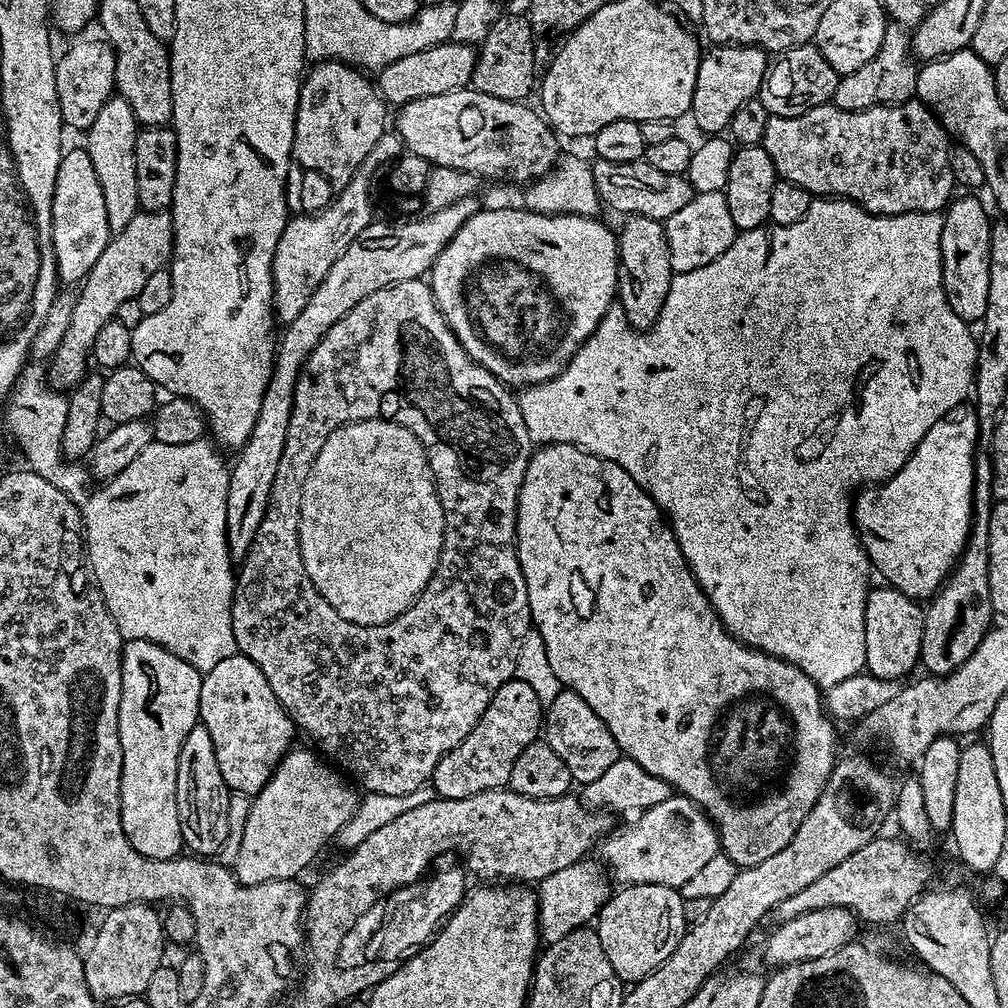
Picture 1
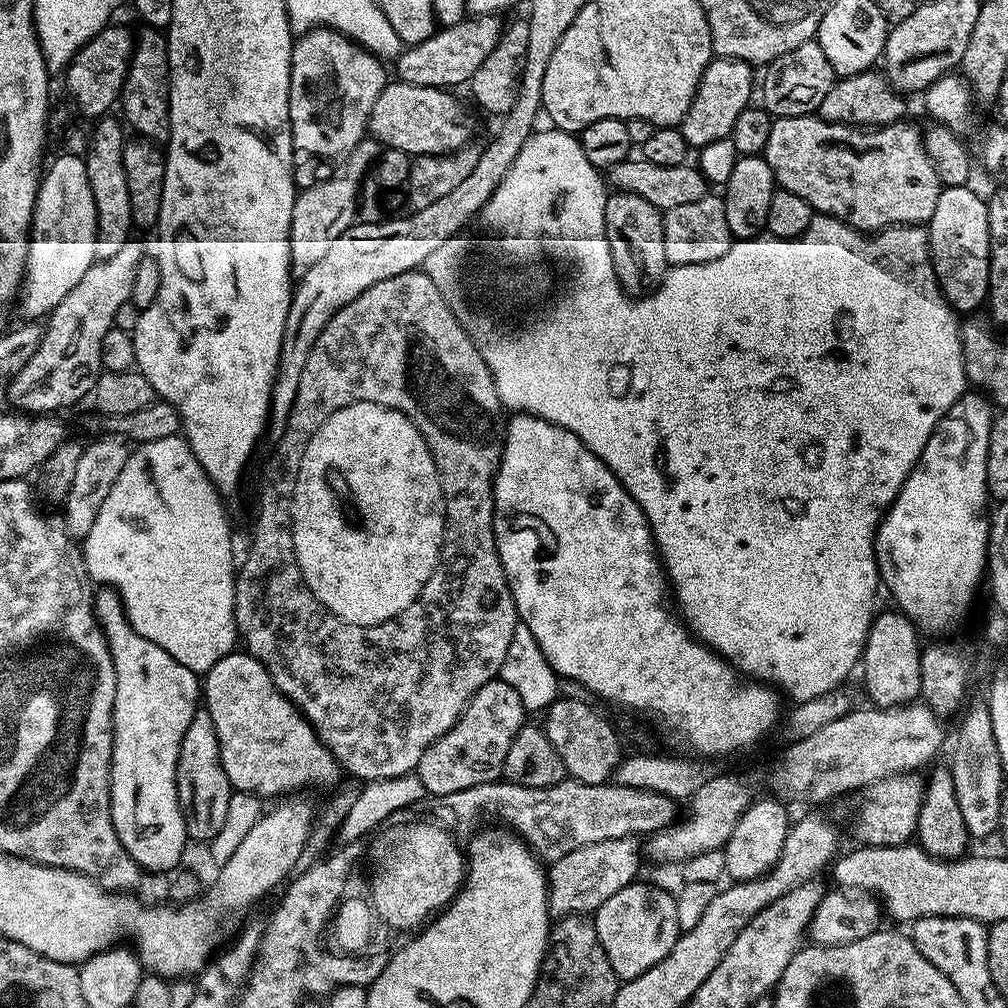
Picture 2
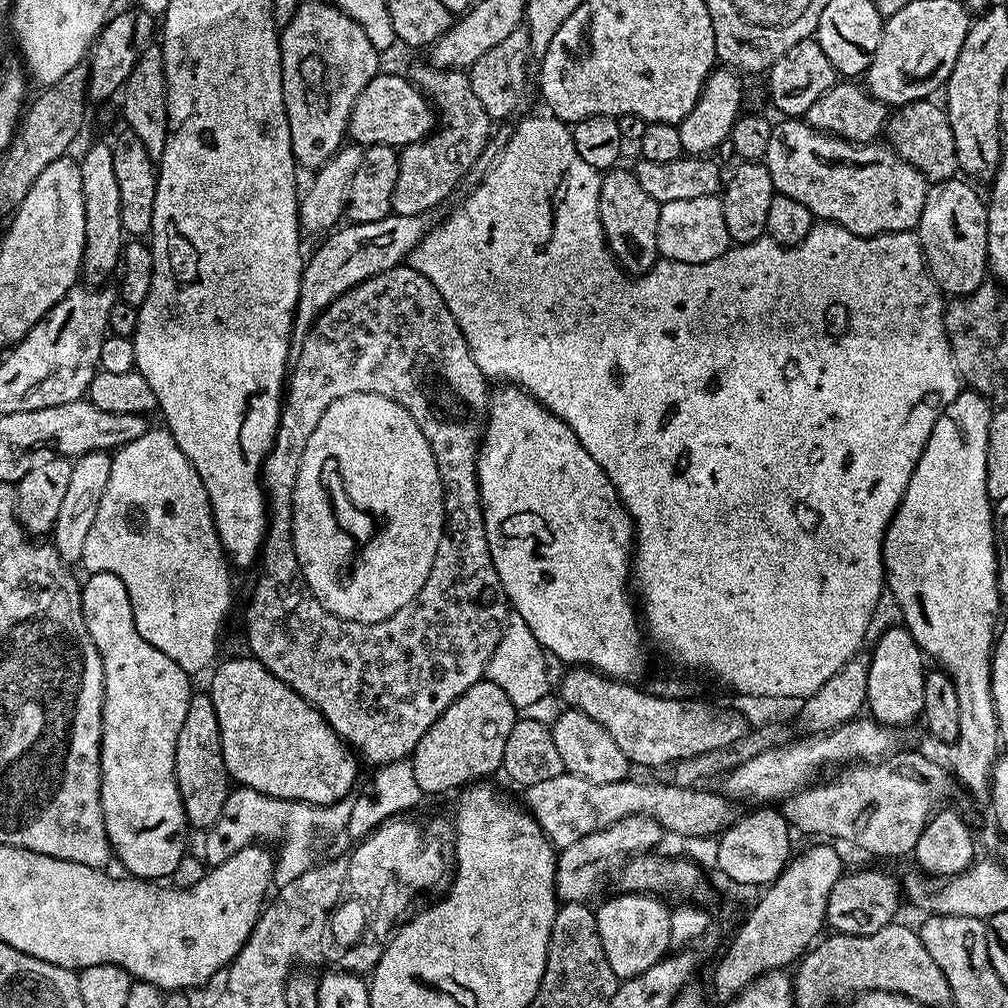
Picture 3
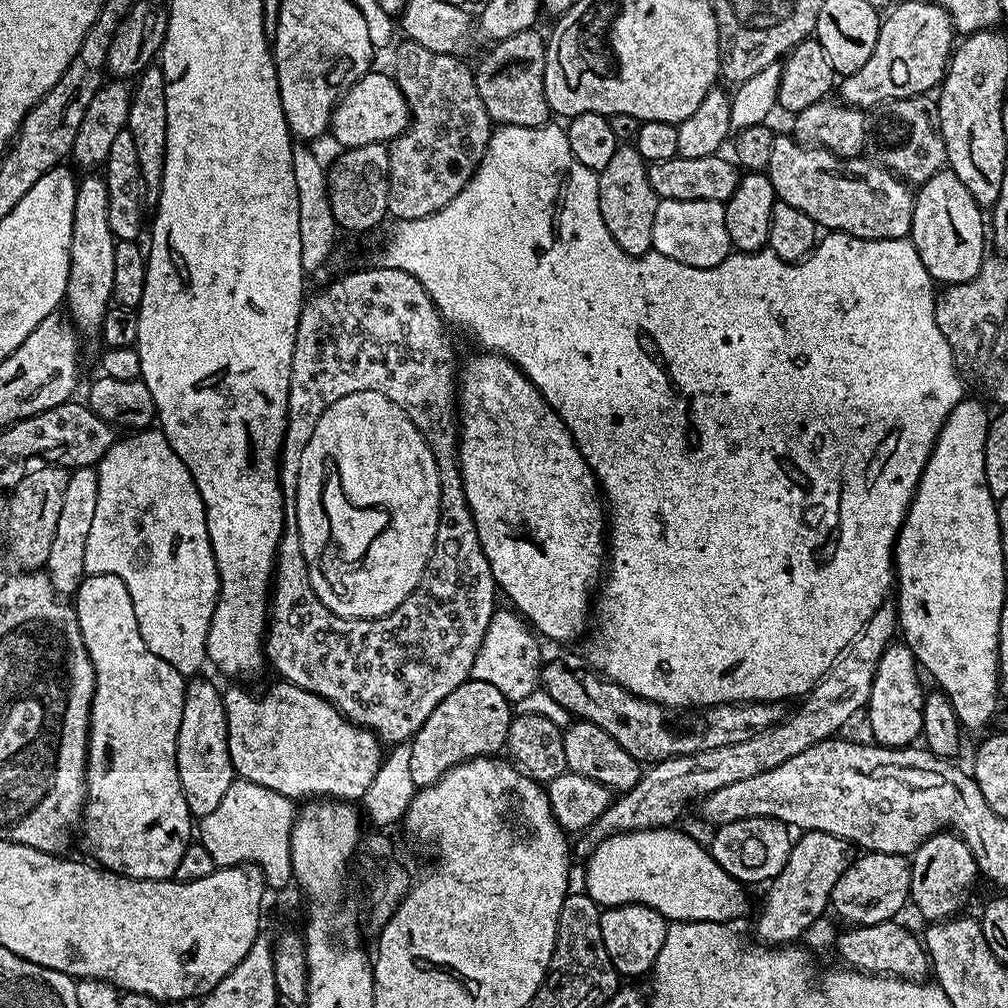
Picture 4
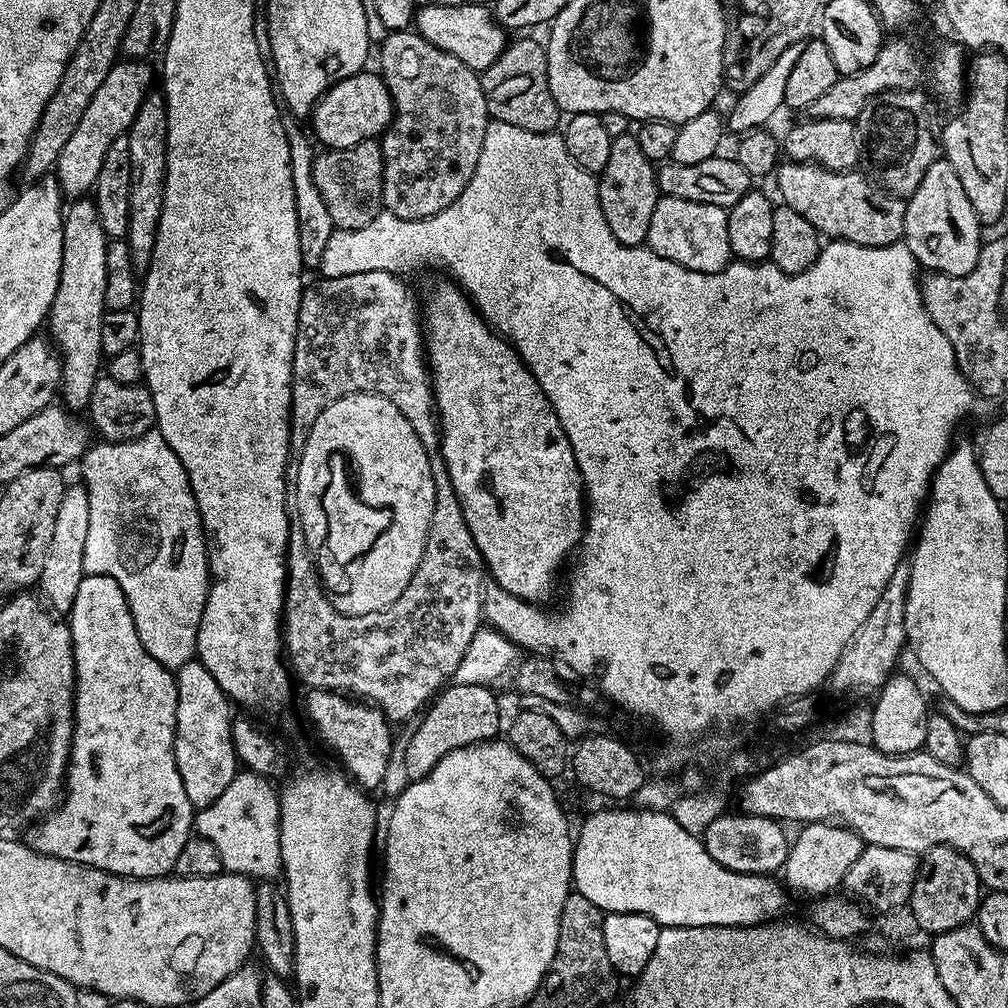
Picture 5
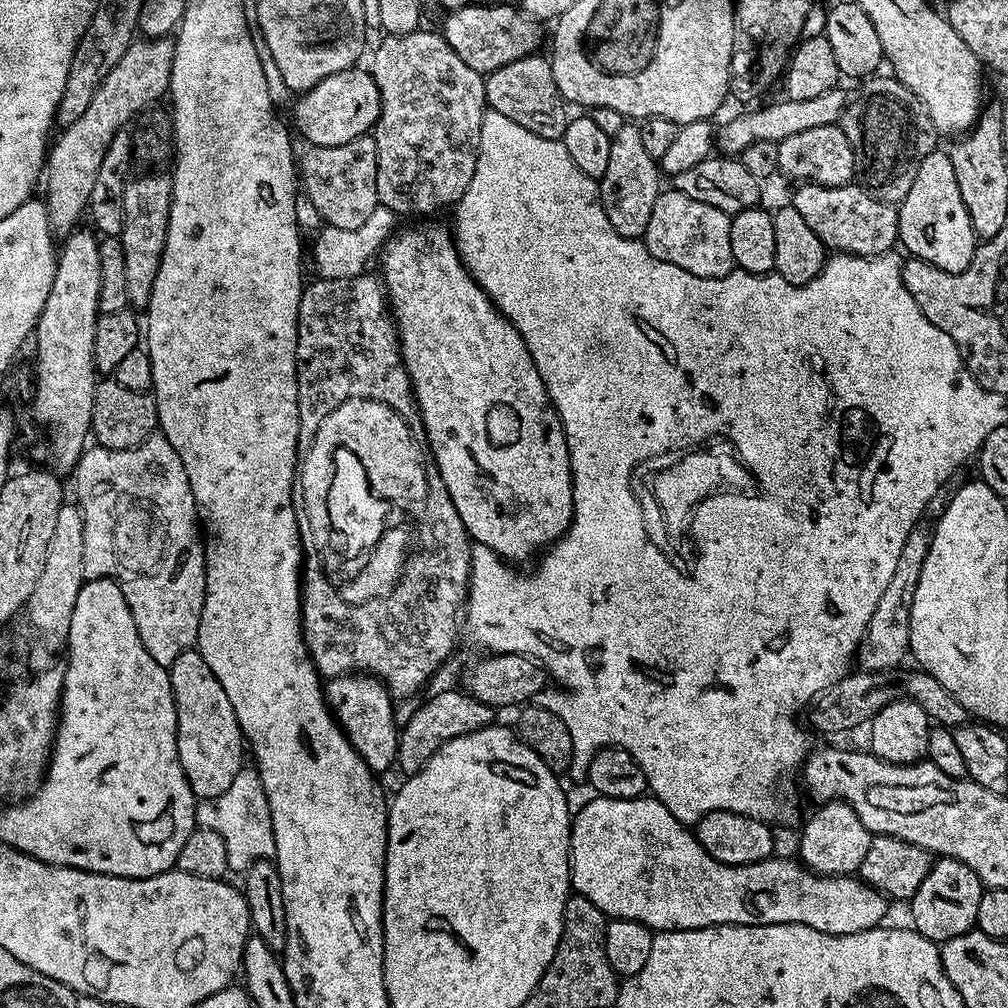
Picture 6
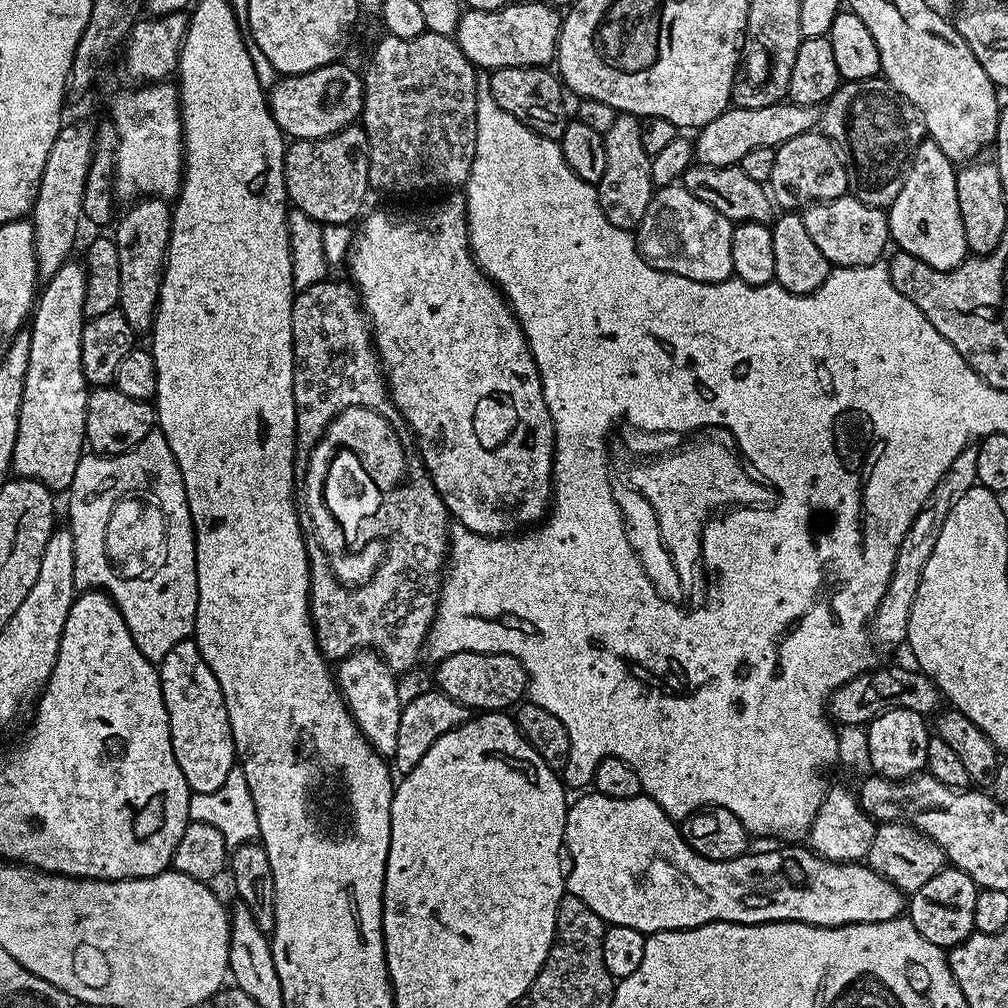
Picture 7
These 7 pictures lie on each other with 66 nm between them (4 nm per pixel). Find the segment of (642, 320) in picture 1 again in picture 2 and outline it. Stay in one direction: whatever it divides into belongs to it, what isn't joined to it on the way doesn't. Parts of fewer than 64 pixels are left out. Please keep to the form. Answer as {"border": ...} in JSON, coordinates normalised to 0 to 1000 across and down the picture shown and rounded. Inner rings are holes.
{"border":[[[611,188],[598,199],[597,213],[599,236],[605,244],[607,263],[615,285],[628,296],[646,290],[659,277],[665,265],[661,256],[659,210],[639,196],[633,196],[631,191]]]}

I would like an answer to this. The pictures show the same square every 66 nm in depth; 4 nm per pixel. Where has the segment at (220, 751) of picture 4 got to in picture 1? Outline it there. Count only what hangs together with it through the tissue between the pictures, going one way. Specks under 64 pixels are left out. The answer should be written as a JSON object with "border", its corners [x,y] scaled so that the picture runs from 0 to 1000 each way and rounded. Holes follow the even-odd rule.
{"border":[[[194,717],[185,728],[185,736],[181,736],[177,748],[177,776],[175,777],[175,795],[177,796],[177,812],[179,822],[183,828],[183,841],[198,851],[210,851],[224,835],[226,825],[226,793],[228,783],[220,772],[220,764],[216,764],[216,752],[212,752],[212,735],[208,732],[208,724],[200,717]]]}

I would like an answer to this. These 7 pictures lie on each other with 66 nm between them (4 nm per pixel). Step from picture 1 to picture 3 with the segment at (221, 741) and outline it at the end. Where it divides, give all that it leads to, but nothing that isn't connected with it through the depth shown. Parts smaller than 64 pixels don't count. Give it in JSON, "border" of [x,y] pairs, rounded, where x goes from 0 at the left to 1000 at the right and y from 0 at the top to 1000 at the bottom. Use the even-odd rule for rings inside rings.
{"border":[[[243,649],[235,655],[217,659],[209,668],[208,689],[212,696],[212,708],[216,708],[220,752],[224,756],[227,771],[237,781],[251,782],[273,793],[299,794],[311,799],[333,797],[351,785],[354,781],[354,747],[341,737],[341,733],[325,719],[321,709],[311,698],[288,685],[284,677],[268,669],[268,665],[264,665],[264,661],[260,661],[260,657],[249,650]]]}

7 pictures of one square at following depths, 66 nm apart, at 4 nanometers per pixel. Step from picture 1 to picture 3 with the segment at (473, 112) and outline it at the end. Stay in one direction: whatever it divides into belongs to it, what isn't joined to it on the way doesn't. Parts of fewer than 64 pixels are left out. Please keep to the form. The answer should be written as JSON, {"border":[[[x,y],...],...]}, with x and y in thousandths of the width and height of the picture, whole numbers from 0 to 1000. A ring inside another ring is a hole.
{"border":[[[381,69],[369,78],[363,89],[353,98],[345,122],[345,135],[358,145],[385,143],[396,149],[405,143],[422,139],[429,134],[434,123],[434,112],[408,78],[404,74],[392,75]]]}

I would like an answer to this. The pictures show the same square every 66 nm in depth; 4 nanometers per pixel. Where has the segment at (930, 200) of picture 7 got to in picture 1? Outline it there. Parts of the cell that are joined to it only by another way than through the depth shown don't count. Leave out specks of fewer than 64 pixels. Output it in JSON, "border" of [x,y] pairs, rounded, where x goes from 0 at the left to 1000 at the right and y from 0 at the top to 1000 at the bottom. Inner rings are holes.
{"border":[[[956,192],[956,194],[951,198],[951,196],[945,197],[941,201],[938,209],[936,211],[937,224],[935,226],[935,268],[937,269],[937,287],[938,288],[938,296],[942,300],[942,308],[946,308],[946,312],[950,312],[950,315],[959,317],[961,319],[972,319],[975,318],[976,313],[978,312],[978,295],[982,293],[982,236],[984,235],[984,223],[985,219],[980,218],[980,210],[967,198],[967,193]]]}

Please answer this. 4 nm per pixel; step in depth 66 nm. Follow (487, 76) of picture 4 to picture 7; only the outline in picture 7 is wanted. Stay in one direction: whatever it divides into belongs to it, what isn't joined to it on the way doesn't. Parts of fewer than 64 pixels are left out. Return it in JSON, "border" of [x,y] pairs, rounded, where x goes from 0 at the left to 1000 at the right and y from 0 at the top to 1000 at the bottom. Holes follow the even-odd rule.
{"border":[[[494,67],[487,72],[484,84],[488,90],[490,101],[502,109],[502,113],[510,113],[514,121],[518,121],[526,129],[536,135],[555,137],[565,121],[565,107],[560,104],[561,88],[551,74],[538,67]]]}

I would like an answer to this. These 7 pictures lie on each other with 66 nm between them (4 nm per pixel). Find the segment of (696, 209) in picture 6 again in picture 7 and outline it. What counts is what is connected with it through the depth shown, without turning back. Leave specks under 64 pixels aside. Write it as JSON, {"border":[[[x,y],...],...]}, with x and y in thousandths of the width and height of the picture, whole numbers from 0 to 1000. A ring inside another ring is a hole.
{"border":[[[674,182],[662,183],[660,187],[651,187],[645,204],[641,204],[641,212],[633,227],[633,245],[639,258],[658,270],[668,270],[677,276],[685,276],[692,280],[715,282],[727,273],[724,256],[724,240],[726,239],[727,219],[721,218],[708,204],[701,202],[696,196],[688,196],[685,188]]]}

